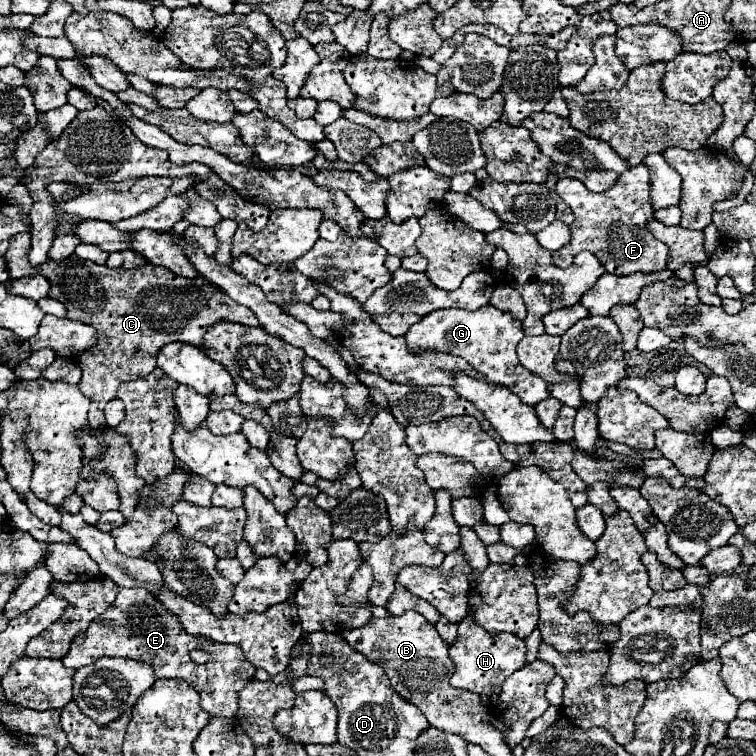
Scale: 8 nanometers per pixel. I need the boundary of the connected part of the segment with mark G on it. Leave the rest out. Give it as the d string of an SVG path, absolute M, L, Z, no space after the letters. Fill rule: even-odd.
M482 306L480 310L464 310L464 308L446 308L446 310L434 310L432 314L424 316L418 324L410 326L406 340L412 350L424 348L424 350L440 350L454 356L464 358L474 370L484 374L490 382L508 386L516 396L520 396L522 402L534 406L540 400L548 398L550 392L546 388L546 382L538 378L536 374L530 374L526 368L520 366L516 356L516 344L524 338L522 322L518 322L512 314L502 312L494 306Z

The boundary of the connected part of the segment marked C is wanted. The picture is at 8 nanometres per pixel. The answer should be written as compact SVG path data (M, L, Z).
M30 232L16 234L8 248L10 278L20 278L32 272L42 274L50 282L48 298L64 302L68 310L66 318L96 328L96 346L80 354L82 378L78 382L80 392L92 402L88 410L90 428L106 426L104 406L116 398L122 382L144 378L152 372L152 368L156 368L156 352L164 344L180 340L202 346L202 336L206 334L208 326L220 320L230 320L244 326L260 326L252 310L228 298L224 290L208 284L208 280L202 276L182 278L154 264L144 264L134 270L110 270L106 266L76 258L76 254L64 262L52 262L52 258L48 258L44 264L32 266L28 252Z

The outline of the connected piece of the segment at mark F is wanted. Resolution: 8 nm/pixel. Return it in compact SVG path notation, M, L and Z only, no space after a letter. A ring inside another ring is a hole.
M644 162L626 170L614 186L600 194L590 192L572 178L560 178L560 182L556 184L556 194L572 208L576 216L574 224L570 226L572 238L568 246L552 252L552 262L558 268L568 268L572 258L582 250L592 252L610 274L618 276L666 268L668 246L658 242L646 230L646 222L654 218L654 208L650 204L650 180Z

